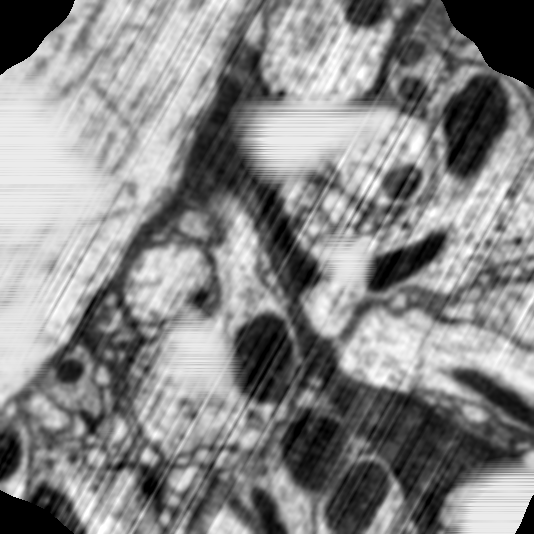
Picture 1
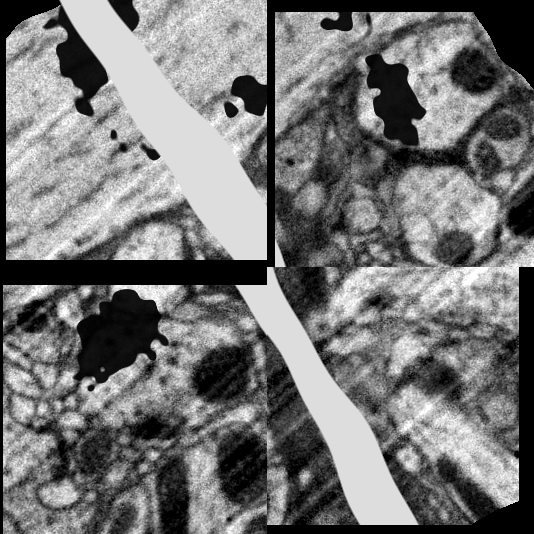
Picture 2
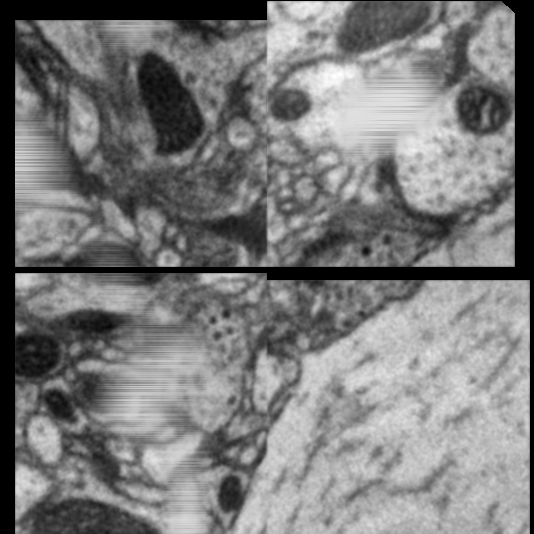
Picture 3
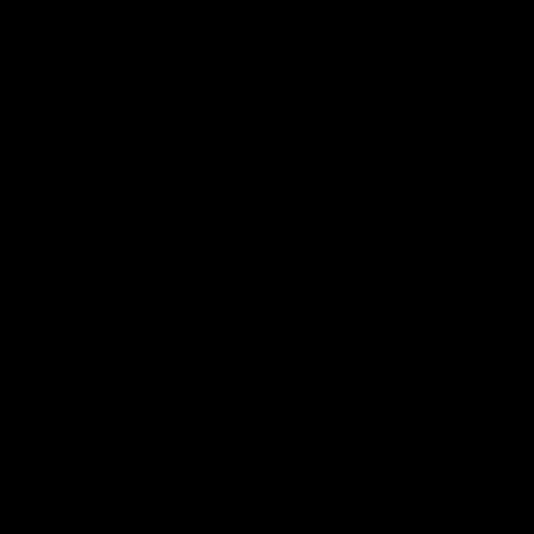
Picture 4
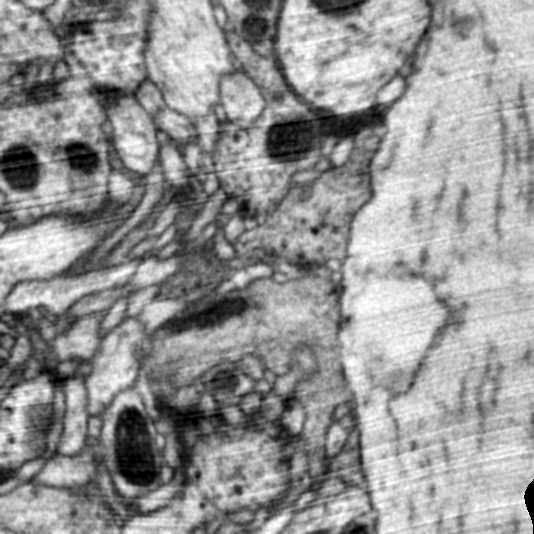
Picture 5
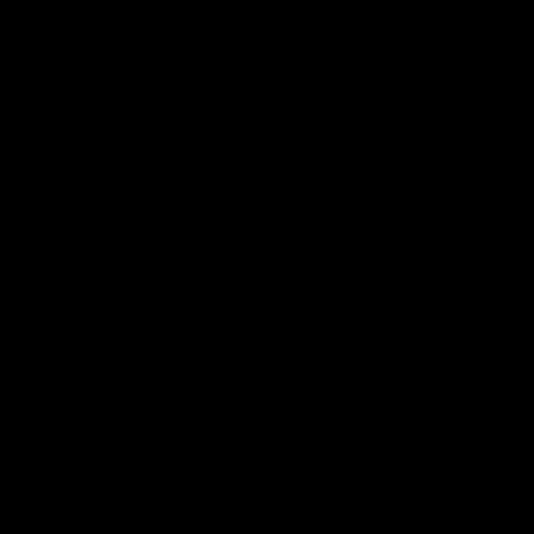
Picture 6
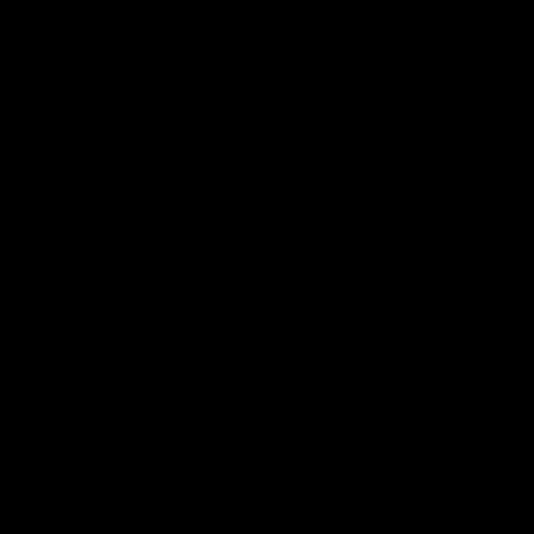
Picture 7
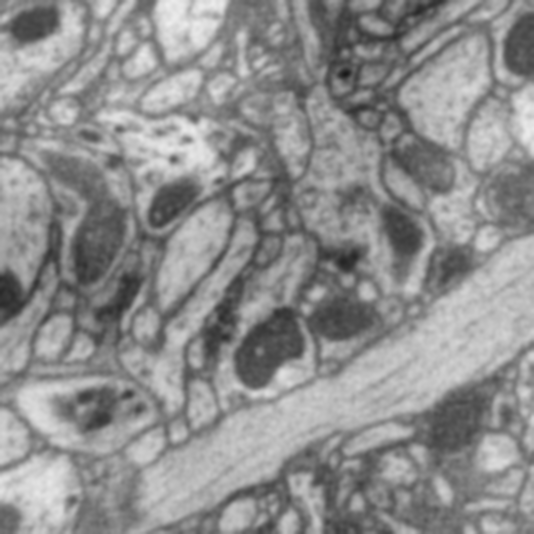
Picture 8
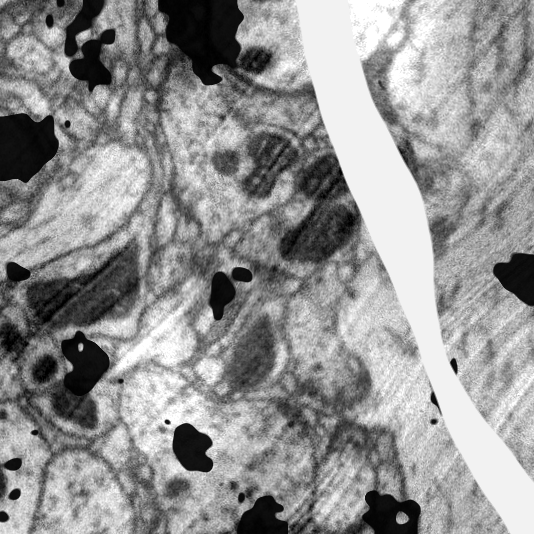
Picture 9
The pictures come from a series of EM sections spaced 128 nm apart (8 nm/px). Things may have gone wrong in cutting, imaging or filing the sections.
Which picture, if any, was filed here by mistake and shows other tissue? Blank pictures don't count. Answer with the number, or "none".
8

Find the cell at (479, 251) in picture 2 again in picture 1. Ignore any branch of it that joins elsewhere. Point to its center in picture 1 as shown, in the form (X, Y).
(380, 157)

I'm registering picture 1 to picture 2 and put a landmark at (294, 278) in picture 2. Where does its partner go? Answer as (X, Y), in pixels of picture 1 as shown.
(303, 286)

